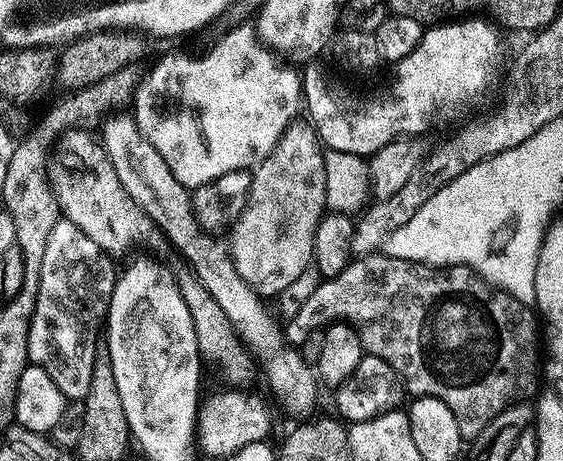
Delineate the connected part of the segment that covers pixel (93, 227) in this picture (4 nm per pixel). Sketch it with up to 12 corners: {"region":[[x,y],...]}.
{"region":[[72,129],[48,174],[61,214],[114,259],[165,247],[101,142]]}

